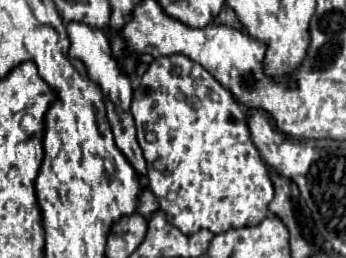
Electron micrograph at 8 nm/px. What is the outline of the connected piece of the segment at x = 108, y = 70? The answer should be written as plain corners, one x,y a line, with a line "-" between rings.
76,21
66,23
66,31
68,31
68,37
70,37
70,55
76,57
76,59
80,59
80,61
84,61
84,65
86,65
86,69
90,73
90,79
96,81
102,87
108,121
110,121
110,127
112,127
114,141
118,145
118,149
126,155
126,159
130,161
130,165
134,167
134,171
138,175
148,175
146,161
142,157
142,149
140,149
140,145
136,141
134,117
130,113
130,103
132,103
130,77
120,73
118,63
116,63
116,59
110,53
110,39
108,39
108,35
102,29
94,29
94,27
88,27
84,23
76,23

